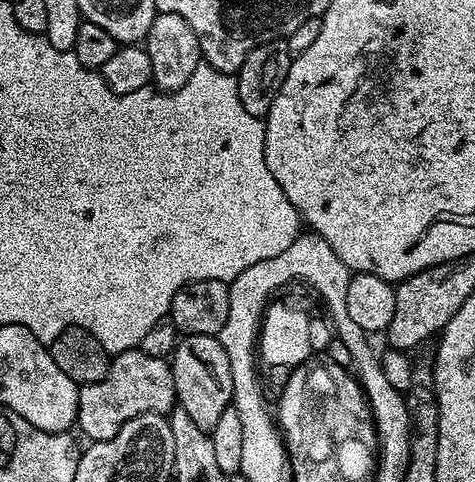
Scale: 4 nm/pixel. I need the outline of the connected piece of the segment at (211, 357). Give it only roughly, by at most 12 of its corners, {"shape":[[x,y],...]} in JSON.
{"shape":[[187,334],[174,397],[209,431],[234,401],[221,337]]}

